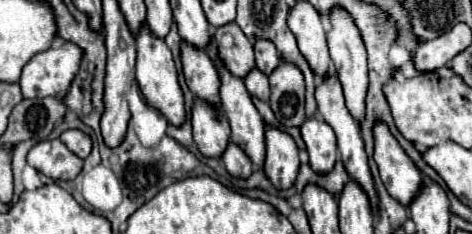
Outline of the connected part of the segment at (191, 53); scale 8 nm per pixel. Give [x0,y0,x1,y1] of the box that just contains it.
[180,42,220,106]

